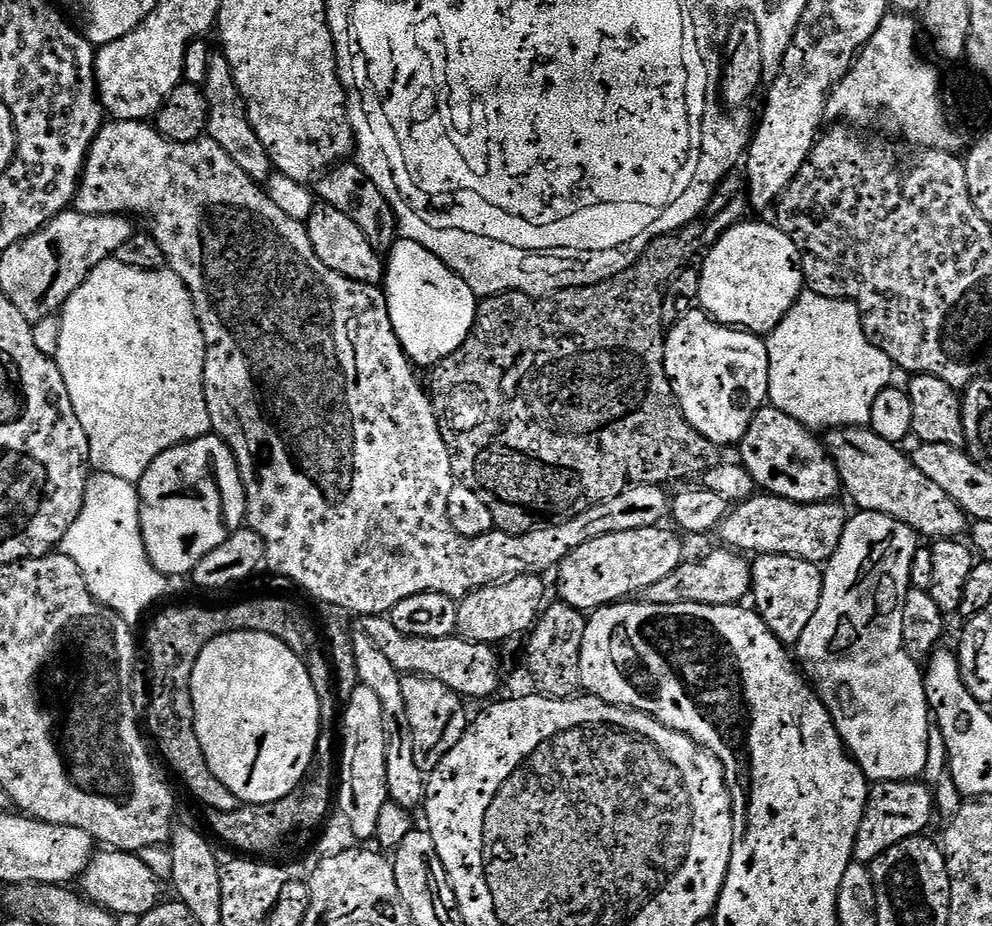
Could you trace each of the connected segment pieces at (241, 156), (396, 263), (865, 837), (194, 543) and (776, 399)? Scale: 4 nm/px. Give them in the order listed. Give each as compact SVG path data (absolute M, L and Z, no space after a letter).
M216 52L209 58L206 76L204 82L202 81L202 89L204 92L203 102L208 110L206 134L216 140L250 178L259 184L266 183L265 181L274 170L272 160L249 121L245 100L234 82L229 60L223 53Z
M400 238L391 245L390 251L392 253L389 254L388 260L386 256L386 267L382 277L382 291L388 303L390 322L409 360L413 365L428 370L448 355L454 354L466 342L475 326L478 297L472 293L463 278L454 274L437 258L435 252L426 250L418 242Z
M897 778L895 780L881 780L871 785L870 791L868 793L868 804L866 807L864 807L864 817L860 823L860 829L856 831L856 851L854 856L857 861L869 862L878 855L882 854L884 850L889 850L890 846L894 846L895 843L902 842L903 839L908 839L911 836L919 836L925 831L925 829L927 829L924 827L926 827L927 824L932 820L932 792L927 788L926 785L920 783L924 782L917 782L912 778Z
M215 434L200 436L196 440L188 440L185 444L175 444L173 448L166 450L158 458L154 458L154 462L148 467L146 474L138 481L138 491L140 493L140 529L142 530L144 545L148 551L148 557L152 565L169 578L175 578L175 576L187 577L196 569L198 562L202 562L202 558L206 558L206 554L210 554L210 550L222 546L222 542L227 540L230 535L230 530L226 526L228 516L226 516L226 504L224 504L224 490L222 490L222 484L220 484L220 478L218 478L218 472L216 472L216 454L212 452L212 450L218 450L218 456L220 456L220 450L227 449L227 444Z
M805 291L766 340L770 358L768 400L771 407L790 414L813 430L855 430L871 425L874 398L893 383L894 360L868 341L860 318L858 306L848 300L831 300Z

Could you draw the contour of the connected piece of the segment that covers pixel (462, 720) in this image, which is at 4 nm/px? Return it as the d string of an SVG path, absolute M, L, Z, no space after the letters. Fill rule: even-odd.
M404 674L400 677L402 701L413 731L414 761L421 769L431 770L462 738L468 729L470 716L464 713L465 701L461 695L452 692L442 682L423 675Z

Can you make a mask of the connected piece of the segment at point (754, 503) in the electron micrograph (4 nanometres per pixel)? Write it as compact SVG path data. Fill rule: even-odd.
M757 494L729 511L718 527L718 535L729 549L740 554L782 554L823 565L838 550L849 519L850 512L840 502L823 500L817 504L803 504L781 496Z

